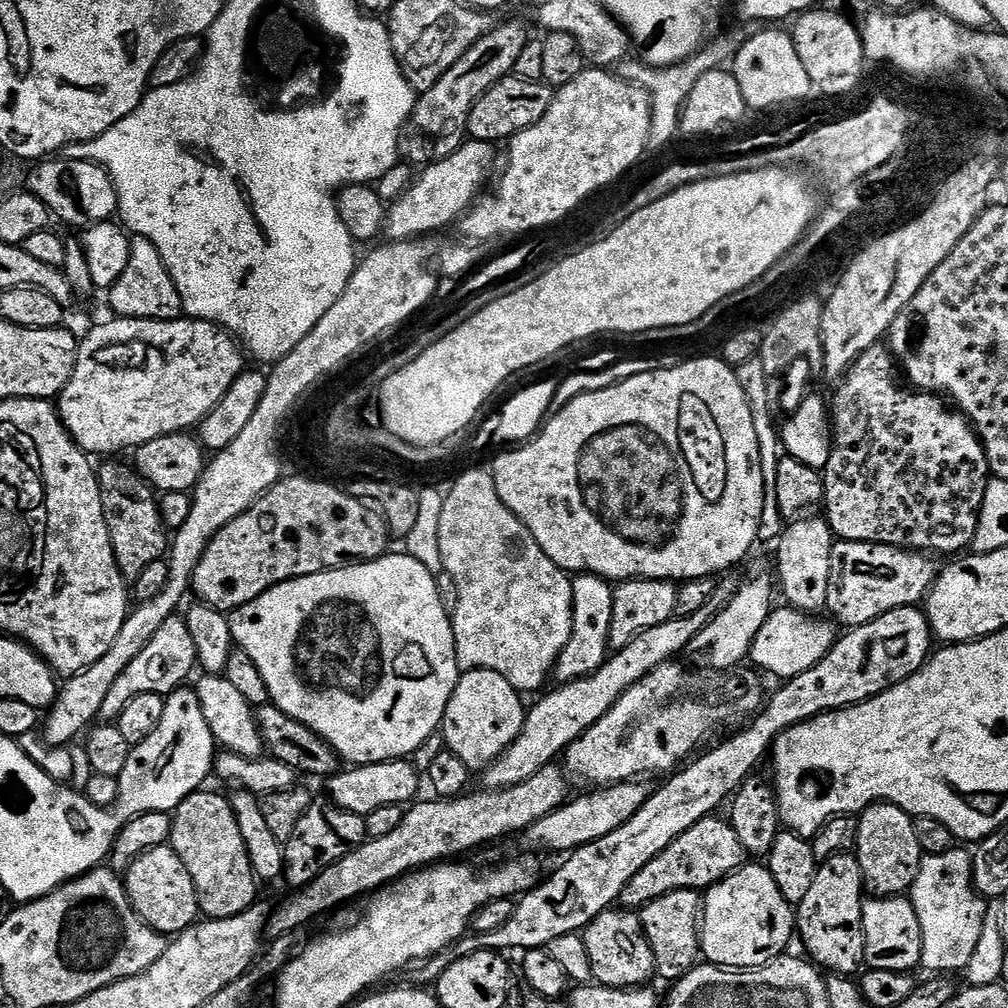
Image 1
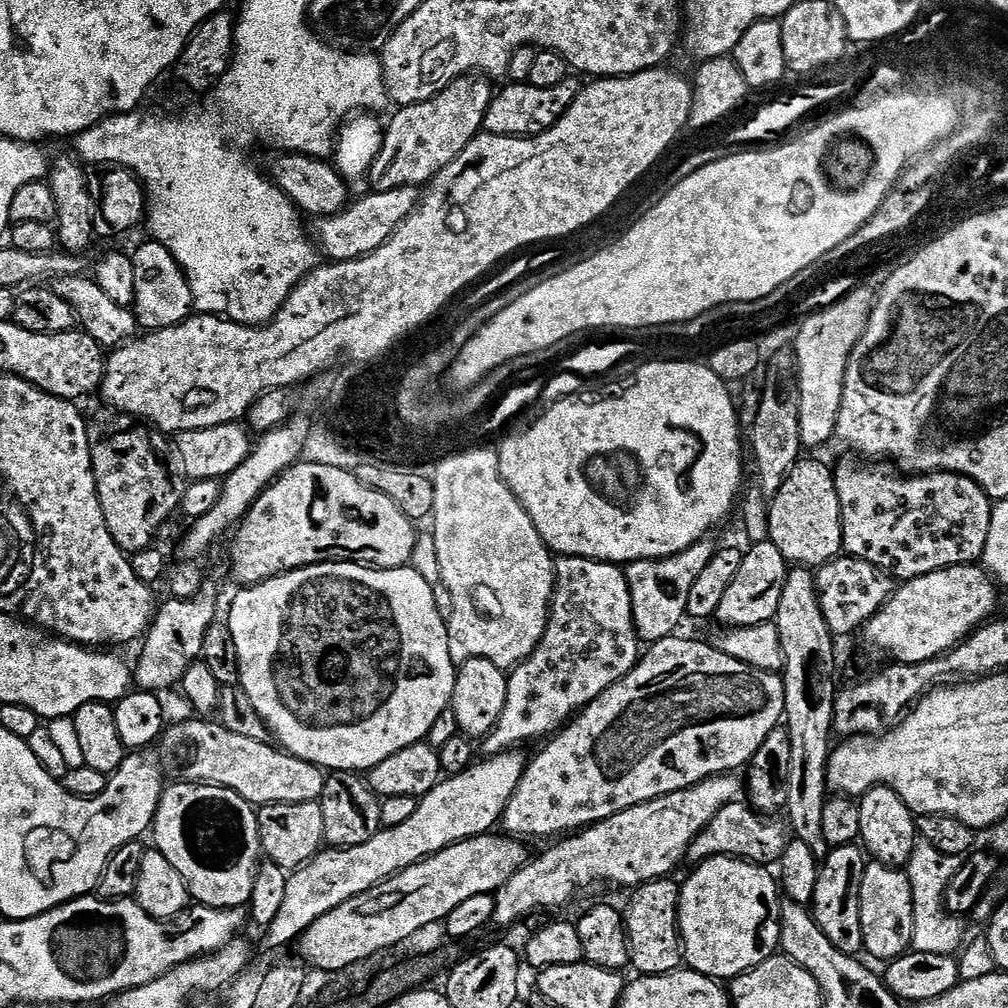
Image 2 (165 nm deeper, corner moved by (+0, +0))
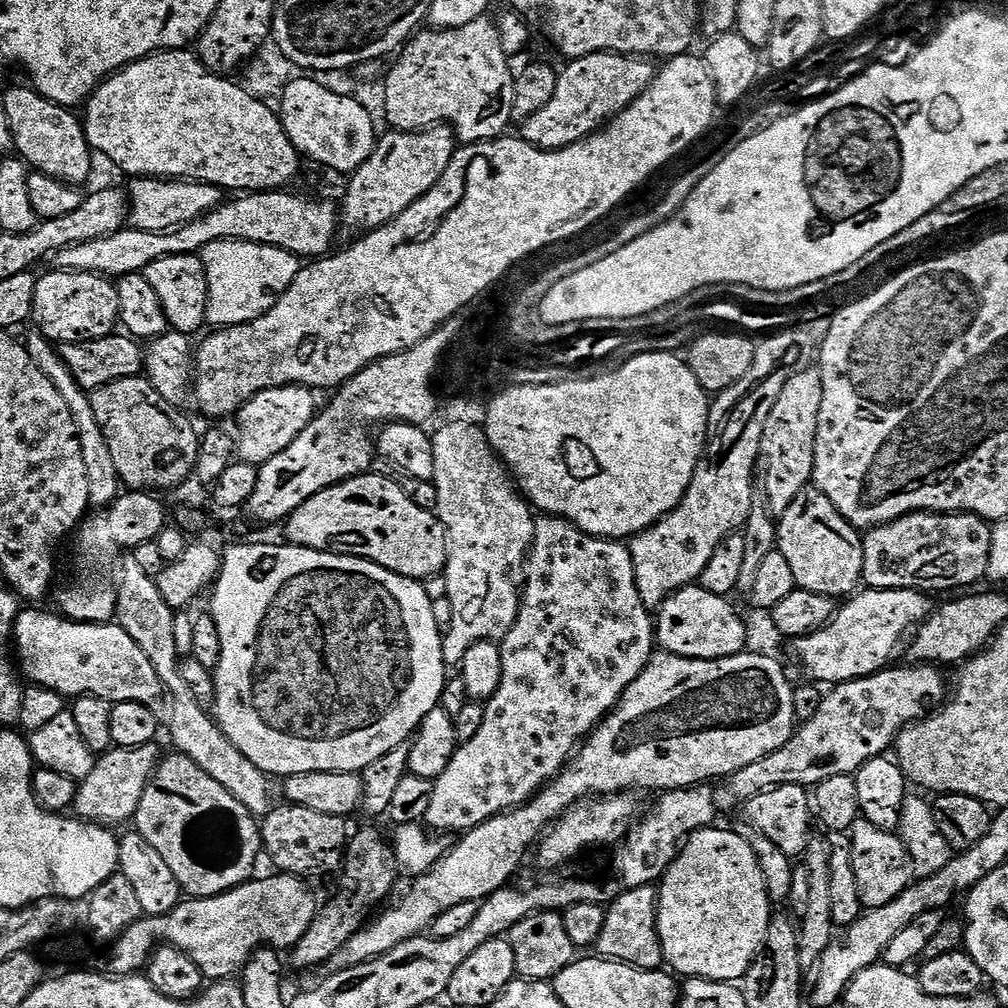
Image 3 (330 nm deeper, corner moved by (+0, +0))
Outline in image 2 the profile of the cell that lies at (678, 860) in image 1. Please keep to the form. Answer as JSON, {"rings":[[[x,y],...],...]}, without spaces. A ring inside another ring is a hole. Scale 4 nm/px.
{"rings":[[[747,802],[727,804],[718,810],[718,814],[714,814],[714,818],[710,818],[694,842],[690,842],[687,859],[699,862],[712,856],[734,856],[761,866],[775,865],[782,858],[790,839],[789,829],[781,821],[780,824],[771,815],[757,812]]]}

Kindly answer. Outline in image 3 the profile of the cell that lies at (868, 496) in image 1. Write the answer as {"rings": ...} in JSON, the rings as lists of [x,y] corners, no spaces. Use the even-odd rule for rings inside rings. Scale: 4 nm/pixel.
{"rings":[[[911,512],[863,533],[863,583],[868,588],[917,588],[937,594],[947,588],[968,590],[988,574],[992,528],[969,512]]]}

